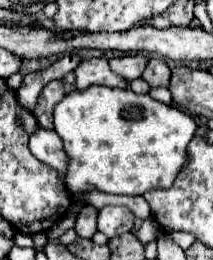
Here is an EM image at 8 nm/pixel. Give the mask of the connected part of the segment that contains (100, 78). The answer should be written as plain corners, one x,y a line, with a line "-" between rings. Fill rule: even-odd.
88,58
82,60
78,64
78,68
74,70
76,76
76,90
86,90
92,84
100,84
100,86
110,86
110,88
124,88
128,86
128,82
120,76
116,76
110,68
108,68
108,60
106,58

